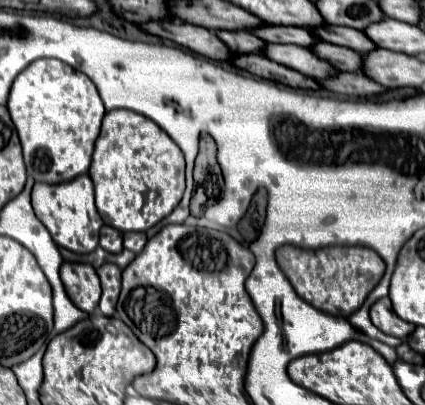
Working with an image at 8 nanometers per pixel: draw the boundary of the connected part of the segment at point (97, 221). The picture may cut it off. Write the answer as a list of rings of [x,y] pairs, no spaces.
[[[81,174],[79,178],[73,178],[69,182],[59,182],[59,184],[35,182],[31,190],[31,202],[37,218],[45,224],[55,244],[79,254],[87,254],[97,248],[99,228],[103,226],[103,220],[95,208],[93,182],[87,174]]]

